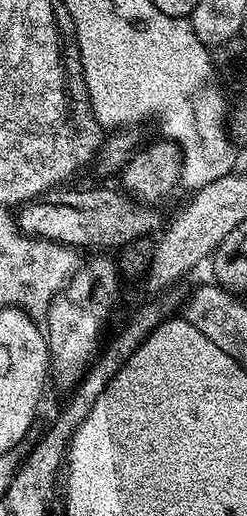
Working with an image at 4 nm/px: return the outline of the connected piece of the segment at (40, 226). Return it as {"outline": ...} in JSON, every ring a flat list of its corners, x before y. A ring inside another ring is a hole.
{"outline":[[86,187,83,191,62,191,66,189,55,189,23,203,17,208,16,218,18,227,26,235,32,235,40,239,50,239,54,243,61,243,63,247,83,249,82,247,98,247,94,249,106,249,102,247,113,247,119,249,134,238,149,236,158,219,153,215,153,210,139,205,131,196,121,190,113,191,110,187]]}

